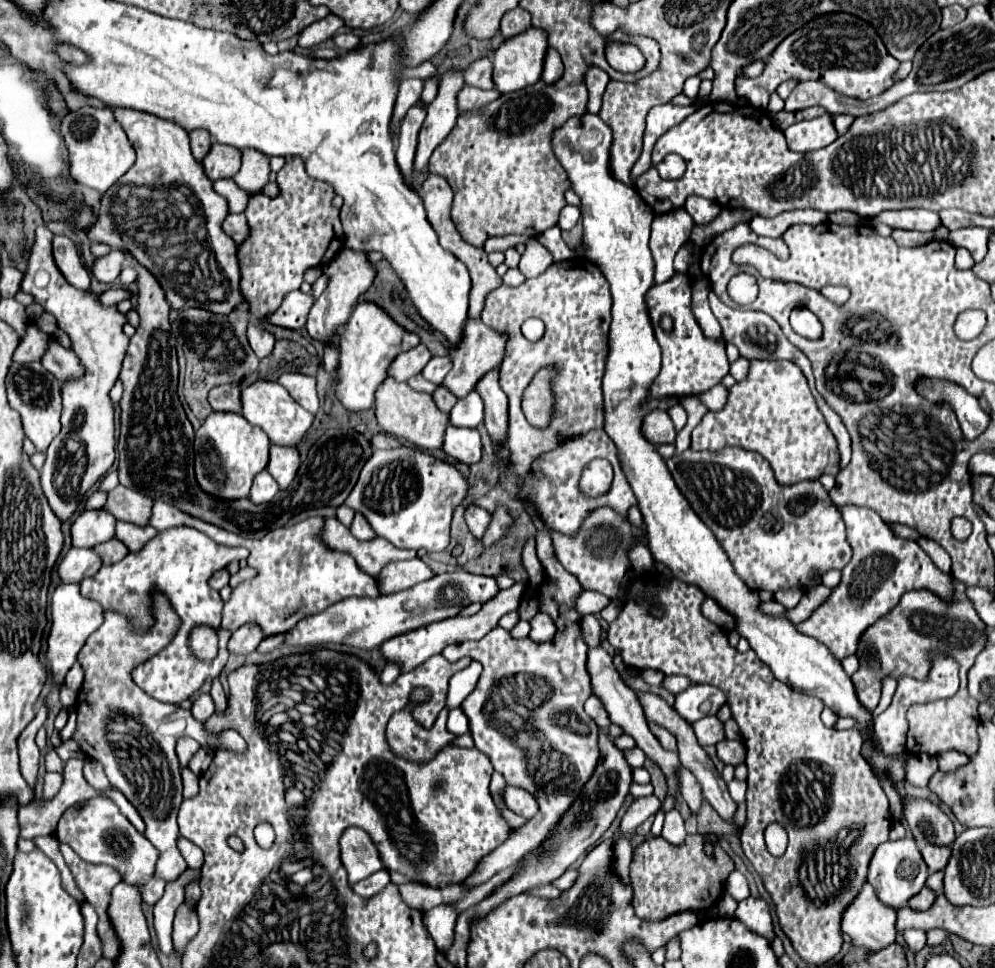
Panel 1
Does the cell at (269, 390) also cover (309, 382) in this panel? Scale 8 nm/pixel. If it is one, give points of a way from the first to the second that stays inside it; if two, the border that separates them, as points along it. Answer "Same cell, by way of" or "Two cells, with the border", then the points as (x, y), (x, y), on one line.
Two cells, with the border (277, 381), (280, 385), (282, 385), (282, 387), (285, 387), (290, 392), (290, 395), (304, 409), (306, 409), (307, 412), (315, 414)

